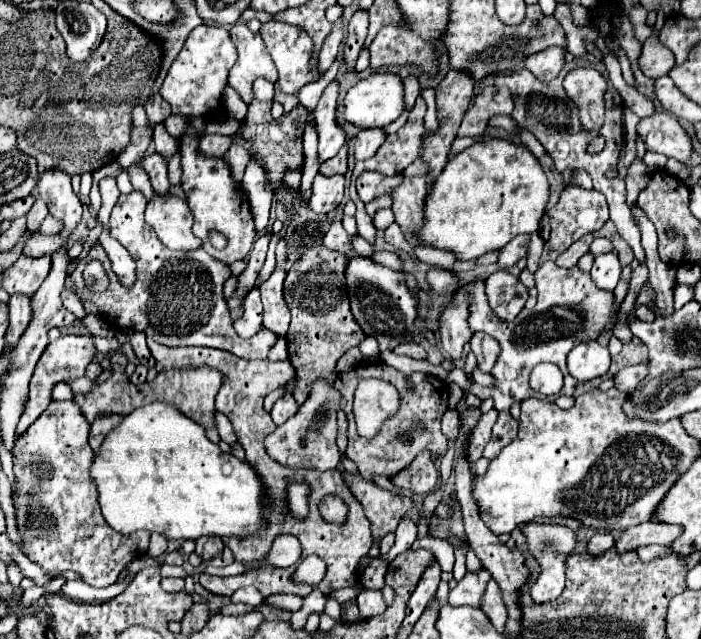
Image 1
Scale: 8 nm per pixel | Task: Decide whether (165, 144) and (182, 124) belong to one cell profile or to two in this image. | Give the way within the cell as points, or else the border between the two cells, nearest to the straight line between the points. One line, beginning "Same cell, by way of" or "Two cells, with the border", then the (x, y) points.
Two cells, with the border (164, 122), (164, 126), (167, 130), (167, 133), (171, 135), (171, 137), (174, 137), (177, 141)

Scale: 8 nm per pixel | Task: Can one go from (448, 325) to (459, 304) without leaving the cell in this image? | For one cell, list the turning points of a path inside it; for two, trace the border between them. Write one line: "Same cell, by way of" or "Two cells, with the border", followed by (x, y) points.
Same cell, by way of (457, 315)

